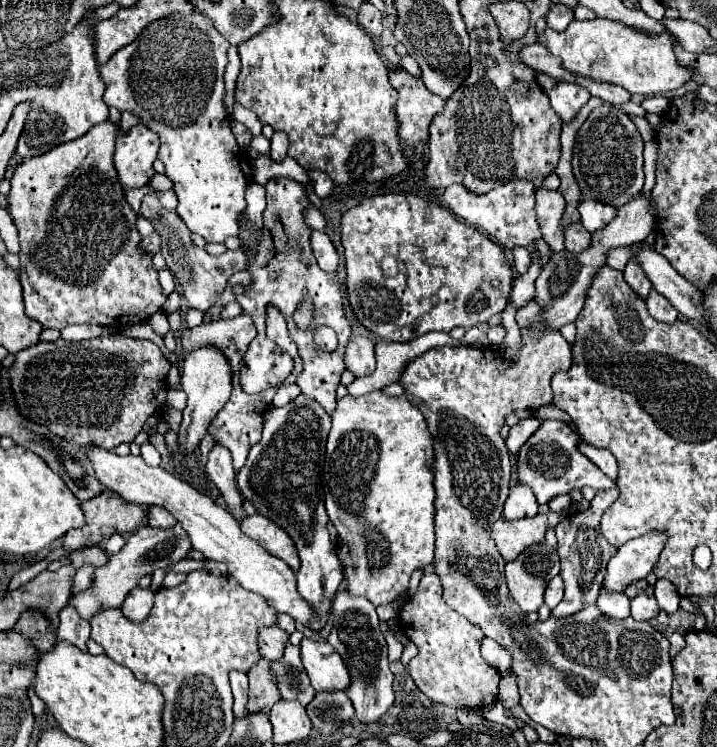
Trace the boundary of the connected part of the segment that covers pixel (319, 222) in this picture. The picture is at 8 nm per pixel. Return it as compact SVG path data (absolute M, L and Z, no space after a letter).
M308 205L306 209L304 209L304 223L310 227L310 229L324 229L324 225L326 225L326 221L324 221L324 217L322 217L322 213L318 211L318 207L316 205Z

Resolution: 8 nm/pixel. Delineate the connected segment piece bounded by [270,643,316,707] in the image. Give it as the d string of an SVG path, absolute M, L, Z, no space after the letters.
M286 643L284 655L276 661L270 661L270 671L276 679L282 699L296 699L304 707L314 699L316 691L312 689L306 669L300 659L300 649L292 643Z

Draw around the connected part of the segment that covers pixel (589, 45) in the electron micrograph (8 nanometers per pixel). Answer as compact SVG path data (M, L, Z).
M600 17L594 21L574 19L562 33L546 29L542 43L548 45L550 53L562 59L562 65L568 71L574 71L594 81L620 85L632 95L662 95L688 83L694 73L694 69L684 69L678 65L674 55L674 43L678 43L678 39L672 33L666 31L658 37L646 35L636 27L632 29L630 25Z

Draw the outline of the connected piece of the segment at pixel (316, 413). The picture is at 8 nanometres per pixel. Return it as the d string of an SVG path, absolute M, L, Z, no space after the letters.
M298 395L294 401L280 409L272 409L266 415L260 443L250 449L248 461L236 477L238 489L244 499L252 501L264 517L288 531L298 547L302 561L298 575L298 593L310 601L314 617L308 627L322 631L330 615L330 599L338 591L344 571L336 555L336 547L328 537L328 515L324 511L324 489L322 489L322 465L326 437L330 431L330 417L326 411L306 395Z

